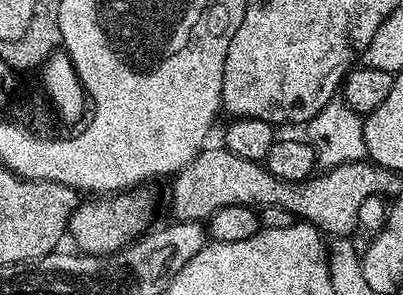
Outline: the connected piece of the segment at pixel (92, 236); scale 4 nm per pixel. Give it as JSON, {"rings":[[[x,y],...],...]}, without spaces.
{"rings":[[[137,186],[109,195],[107,198],[93,200],[96,200],[93,204],[82,202],[68,223],[67,235],[70,240],[72,236],[73,242],[77,244],[75,247],[81,253],[90,256],[110,256],[113,252],[139,240],[153,227],[152,215],[156,212],[156,192],[152,186]]]}

